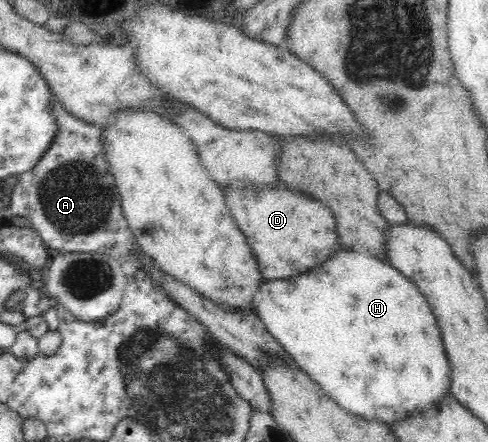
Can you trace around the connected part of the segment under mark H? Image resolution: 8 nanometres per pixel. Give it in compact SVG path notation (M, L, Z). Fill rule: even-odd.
M342 244L337 251L327 259L317 263L315 267L307 269L305 273L299 273L297 277L289 279L265 280L255 287L253 295L253 311L265 324L267 331L275 338L275 341L283 347L283 350L291 356L295 365L299 366L306 374L323 390L325 395L347 413L353 413L365 420L378 420L385 425L393 424L400 420L408 419L409 416L418 415L433 403L439 402L449 391L449 364L445 357L445 348L441 337L438 321L428 304L424 292L421 291L408 277L397 271L387 261L381 261L377 257L363 249L345 249Z

